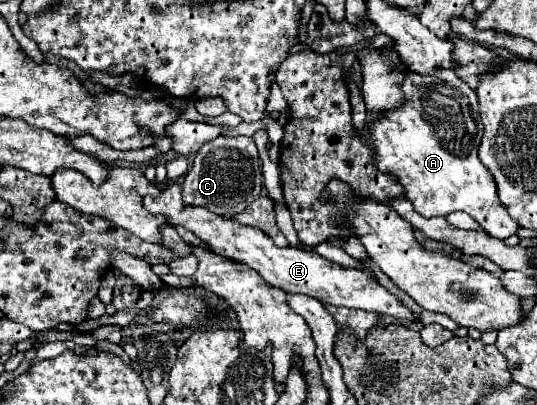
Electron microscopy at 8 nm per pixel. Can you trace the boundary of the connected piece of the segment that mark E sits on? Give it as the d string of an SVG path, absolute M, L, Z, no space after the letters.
M170 183L158 199L146 197L144 205L154 215L156 213L166 215L170 225L182 225L182 227L190 229L196 237L200 237L206 245L210 245L210 249L214 253L228 257L228 259L234 259L238 263L244 263L250 269L258 271L266 283L280 287L286 293L310 295L326 305L354 307L354 309L364 309L364 311L372 311L378 315L390 315L394 319L418 321L418 317L406 305L402 305L402 301L396 295L392 295L372 275L368 275L364 271L342 267L334 261L320 257L314 251L300 251L294 247L276 247L274 241L256 227L244 227L238 221L224 219L212 211L206 211L204 207L184 207L180 183Z

